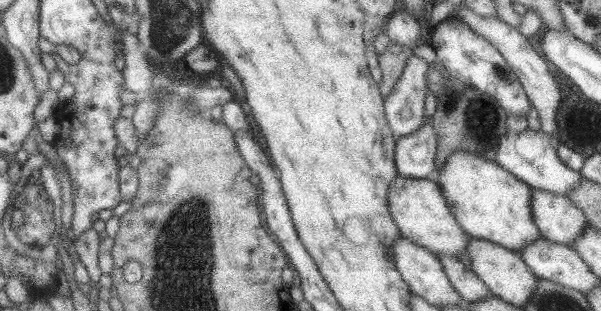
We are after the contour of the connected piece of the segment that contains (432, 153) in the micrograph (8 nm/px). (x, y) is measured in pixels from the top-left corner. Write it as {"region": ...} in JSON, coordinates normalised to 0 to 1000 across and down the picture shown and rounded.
{"region":[[[707,376],[705,408],[686,434],[664,441],[661,476],[661,527],[667,563],[686,576],[722,576],[727,550],[725,502],[729,492],[729,434],[722,415],[720,389]]]}

